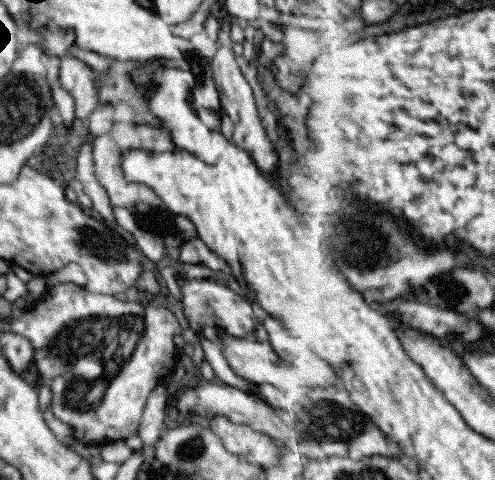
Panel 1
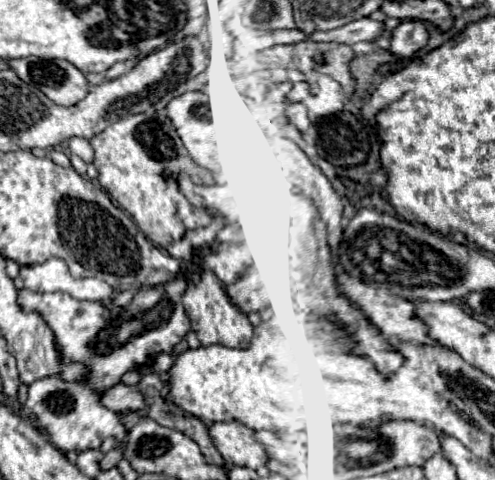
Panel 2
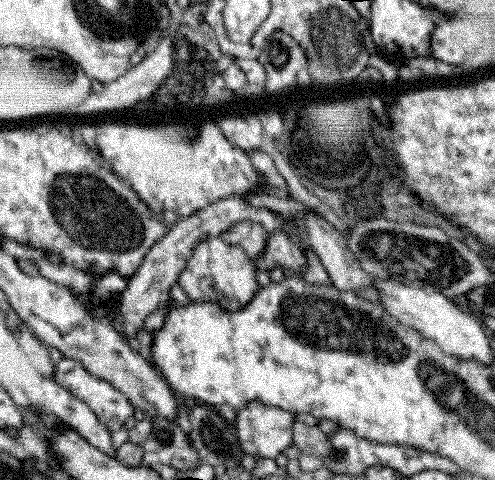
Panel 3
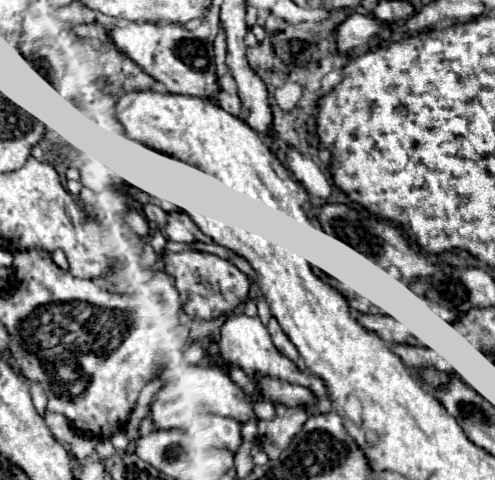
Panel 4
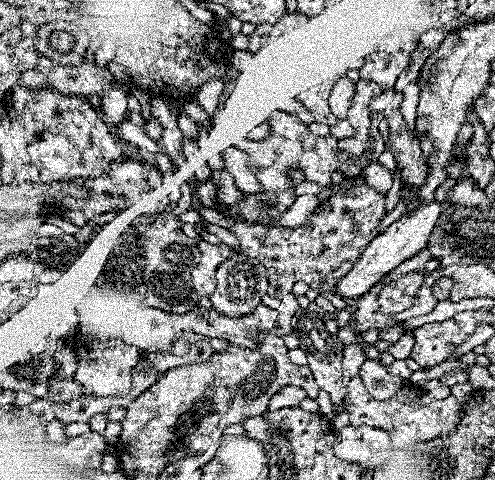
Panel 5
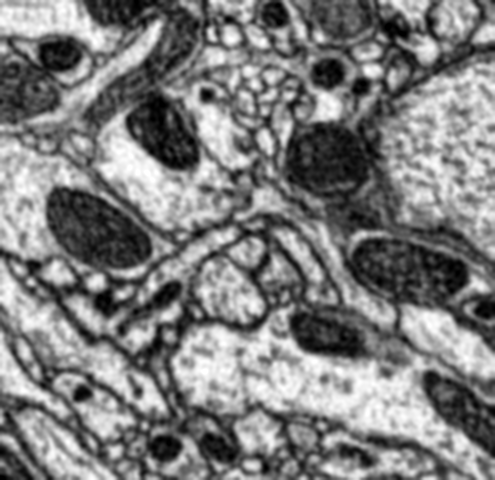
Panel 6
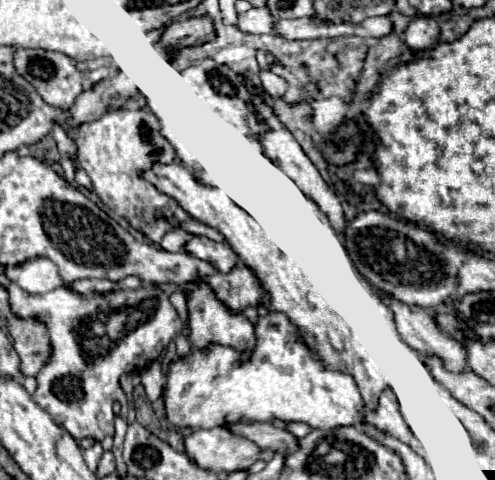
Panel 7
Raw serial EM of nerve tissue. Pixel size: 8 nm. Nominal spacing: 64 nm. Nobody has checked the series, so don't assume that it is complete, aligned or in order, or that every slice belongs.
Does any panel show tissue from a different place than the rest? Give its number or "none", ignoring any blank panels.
5

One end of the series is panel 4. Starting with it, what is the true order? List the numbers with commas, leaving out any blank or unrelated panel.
4, 1, 7, 2, 6, 3

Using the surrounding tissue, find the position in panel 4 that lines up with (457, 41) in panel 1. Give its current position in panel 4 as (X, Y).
(467, 46)

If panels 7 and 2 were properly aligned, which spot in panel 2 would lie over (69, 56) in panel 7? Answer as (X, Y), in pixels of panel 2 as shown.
(76, 64)

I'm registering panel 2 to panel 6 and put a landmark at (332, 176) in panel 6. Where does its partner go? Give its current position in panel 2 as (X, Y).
(352, 159)

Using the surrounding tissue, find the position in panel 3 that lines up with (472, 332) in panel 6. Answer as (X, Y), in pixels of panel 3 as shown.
(471, 322)

